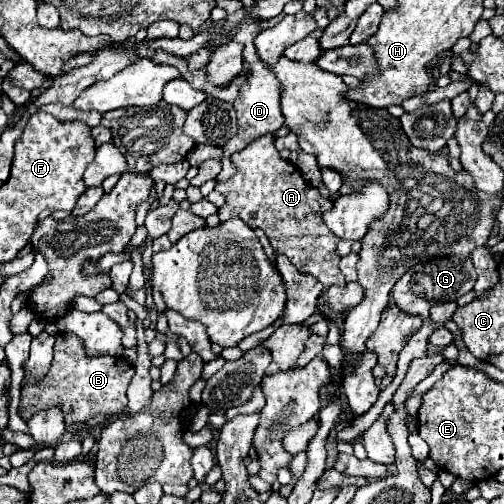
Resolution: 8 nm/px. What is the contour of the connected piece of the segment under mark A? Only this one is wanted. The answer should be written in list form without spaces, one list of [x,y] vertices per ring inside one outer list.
[[[272,135],[254,139],[242,151],[232,153],[230,159],[236,165],[236,175],[216,185],[216,191],[226,197],[226,203],[218,209],[220,221],[240,217],[252,229],[262,229],[272,249],[286,255],[300,271],[314,275],[324,285],[324,291],[332,285],[346,287],[346,279],[338,269],[340,255],[336,253],[340,237],[330,233],[322,221],[322,213],[332,209],[332,201],[322,197],[320,191],[304,179],[298,167],[280,157]]]

